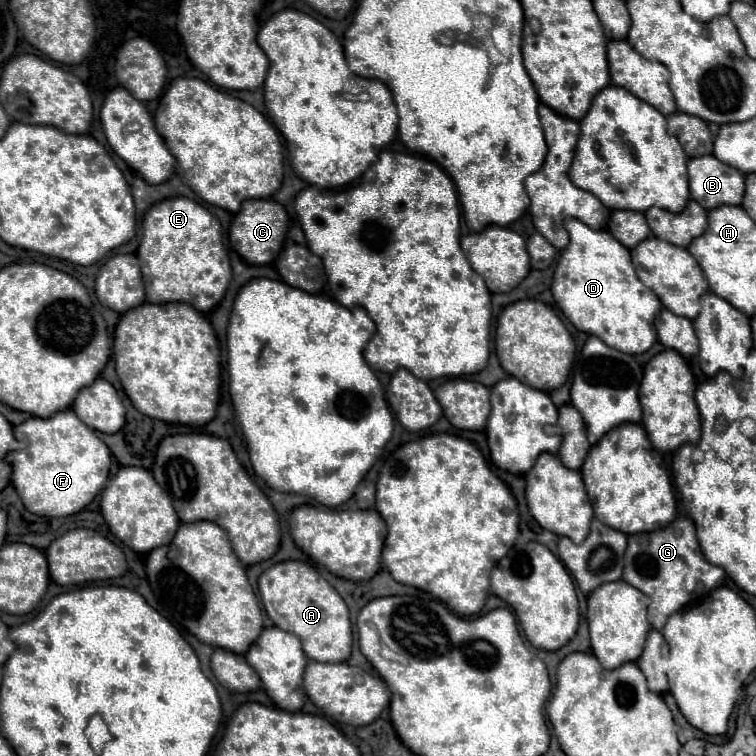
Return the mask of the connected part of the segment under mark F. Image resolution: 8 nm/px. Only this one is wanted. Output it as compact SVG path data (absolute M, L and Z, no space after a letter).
M72 410L58 412L50 418L28 418L20 426L14 426L14 434L24 448L8 454L8 462L14 466L12 484L30 512L38 516L70 516L84 510L104 488L110 476L112 454L108 446L98 438L98 434L80 422Z

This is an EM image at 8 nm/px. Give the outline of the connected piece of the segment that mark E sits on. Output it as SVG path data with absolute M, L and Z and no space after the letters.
M166 198L162 202L156 202L142 222L144 234L138 246L138 260L142 266L142 279L146 293L146 300L152 304L164 304L164 302L186 302L198 312L212 310L226 294L228 282L232 278L230 258L222 244L222 228L214 214L210 214L204 206L190 198Z

